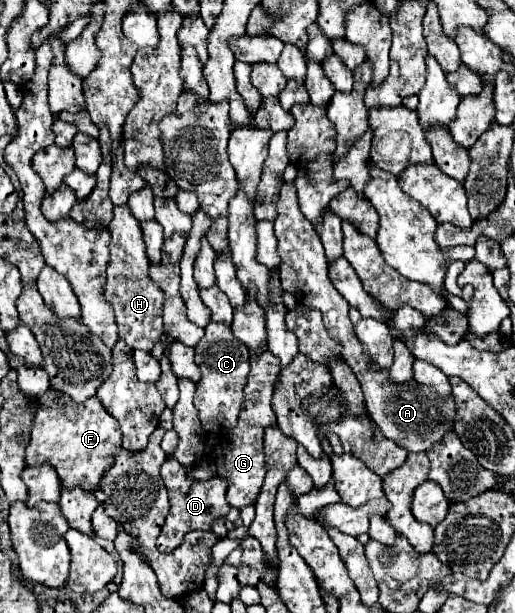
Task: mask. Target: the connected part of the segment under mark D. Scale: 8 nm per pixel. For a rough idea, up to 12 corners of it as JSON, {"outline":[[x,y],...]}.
{"outline":[[168,457],[162,479],[170,513],[156,543],[180,547],[188,531],[239,518],[226,505],[226,481],[188,481]]}

